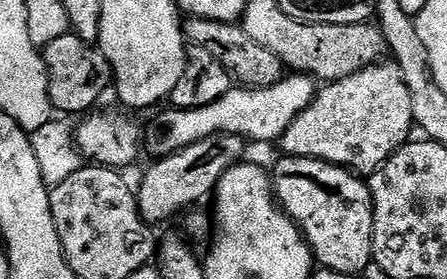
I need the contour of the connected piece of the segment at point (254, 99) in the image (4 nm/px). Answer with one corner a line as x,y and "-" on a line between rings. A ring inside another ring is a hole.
298,73
288,74
269,87
254,89
242,85
232,86
225,97
205,105
201,109
181,111
170,109
159,120
155,127
146,128
145,147
152,151
152,156
172,155
205,137
214,135
236,135
245,141
271,143
282,140
283,134
299,114
309,106
317,94
316,80

